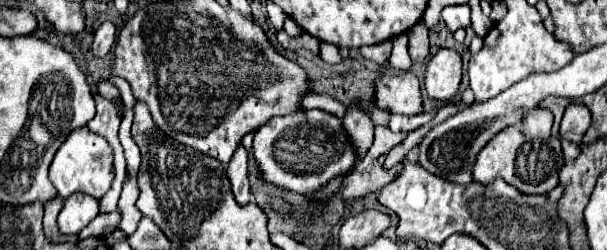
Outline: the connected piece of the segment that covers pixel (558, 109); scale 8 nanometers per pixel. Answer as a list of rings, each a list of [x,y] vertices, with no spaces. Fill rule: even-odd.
[[[549,97],[549,99],[543,99],[543,101],[539,103],[539,107],[549,109],[549,111],[555,115],[555,123],[553,123],[553,137],[559,137],[559,123],[561,123],[563,111],[565,111],[565,107],[567,107],[569,103],[571,103],[571,101],[561,99],[561,97]]]

